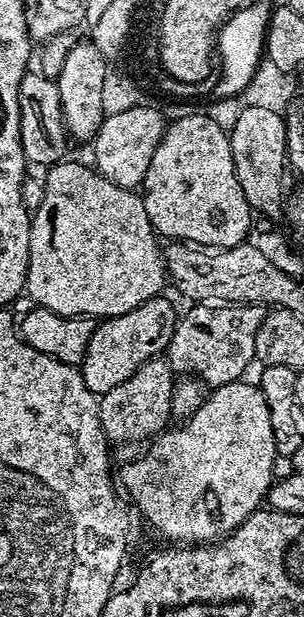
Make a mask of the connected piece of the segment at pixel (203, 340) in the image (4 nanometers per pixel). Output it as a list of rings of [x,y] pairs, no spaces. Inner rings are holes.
[[[194,303],[189,306],[187,313],[179,316],[178,324],[174,326],[174,334],[170,346],[166,348],[164,357],[178,375],[193,375],[206,387],[227,385],[239,380],[242,373],[254,361],[256,347],[256,331],[260,327],[264,316],[261,305],[227,304],[225,307],[215,307],[210,303]]]

